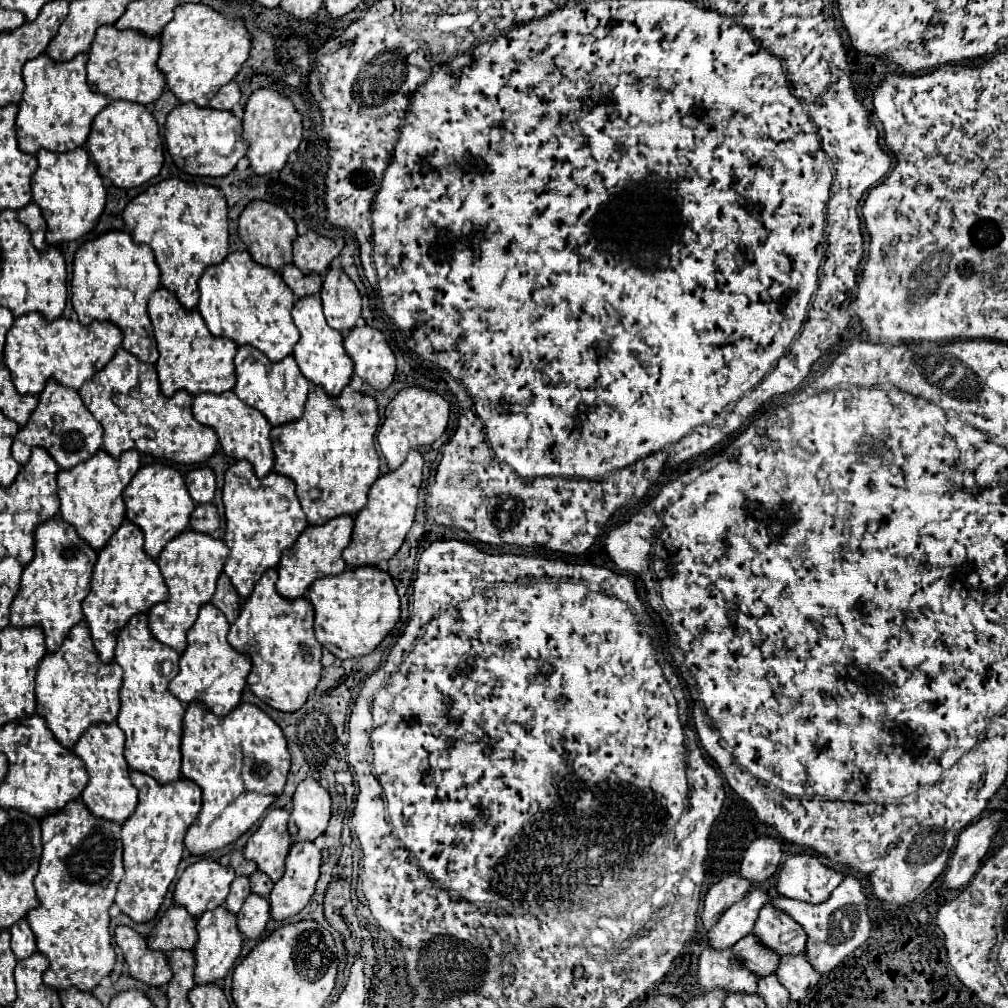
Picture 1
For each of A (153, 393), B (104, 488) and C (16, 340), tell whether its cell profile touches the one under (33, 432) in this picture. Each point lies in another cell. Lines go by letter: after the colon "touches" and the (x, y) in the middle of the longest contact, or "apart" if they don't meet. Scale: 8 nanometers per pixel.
A: touches (93, 417)
B: touches (82, 461)
C: touches (59, 383)

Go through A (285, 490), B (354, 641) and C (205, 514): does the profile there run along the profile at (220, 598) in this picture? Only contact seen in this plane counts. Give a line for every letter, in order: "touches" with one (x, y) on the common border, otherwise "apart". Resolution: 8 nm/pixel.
A: touches (232, 584)
B: apart
C: apart

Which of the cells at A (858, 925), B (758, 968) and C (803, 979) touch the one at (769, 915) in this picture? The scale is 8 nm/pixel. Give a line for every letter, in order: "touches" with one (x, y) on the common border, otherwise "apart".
A: touches (793, 919)
B: touches (765, 945)
C: touches (792, 954)

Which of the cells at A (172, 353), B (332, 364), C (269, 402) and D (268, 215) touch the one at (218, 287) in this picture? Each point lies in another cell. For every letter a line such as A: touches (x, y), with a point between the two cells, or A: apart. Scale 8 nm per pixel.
A: touches (211, 332)
B: touches (295, 326)
C: touches (264, 353)
D: touches (260, 263)

